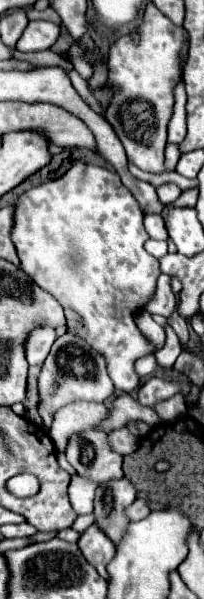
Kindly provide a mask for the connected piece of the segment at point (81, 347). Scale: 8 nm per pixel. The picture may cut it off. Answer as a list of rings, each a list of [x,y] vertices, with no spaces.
[[[64,333],[56,337],[50,355],[42,365],[42,373],[38,377],[40,391],[40,417],[46,429],[50,429],[54,409],[72,403],[74,399],[90,399],[104,403],[112,393],[114,385],[106,373],[106,361],[100,353],[96,353],[84,339],[78,339],[74,333]]]

